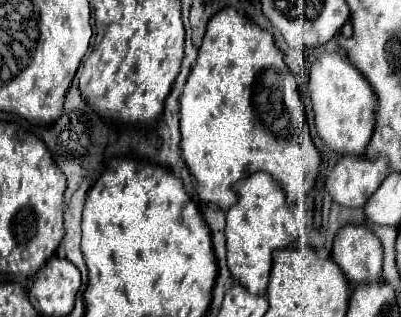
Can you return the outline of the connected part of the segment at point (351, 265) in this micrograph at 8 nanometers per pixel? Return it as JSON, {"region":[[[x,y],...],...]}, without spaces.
{"region":[[[347,224],[339,228],[333,240],[331,258],[353,286],[381,278],[383,248],[379,238],[375,238],[375,234],[363,224]]]}

